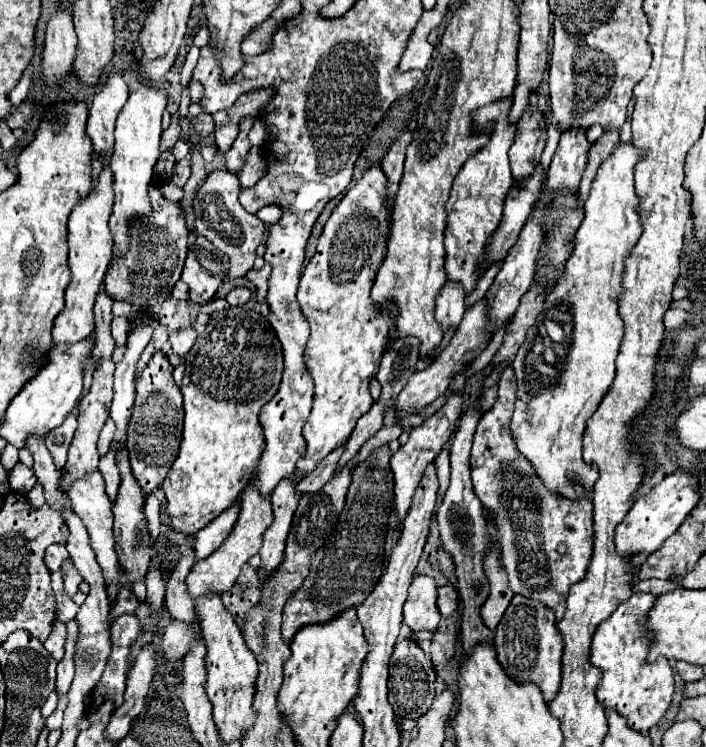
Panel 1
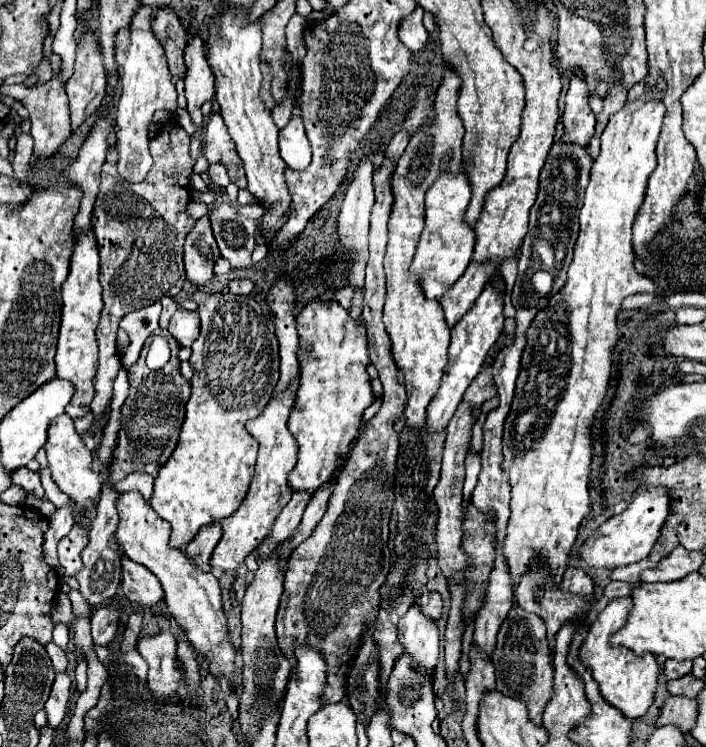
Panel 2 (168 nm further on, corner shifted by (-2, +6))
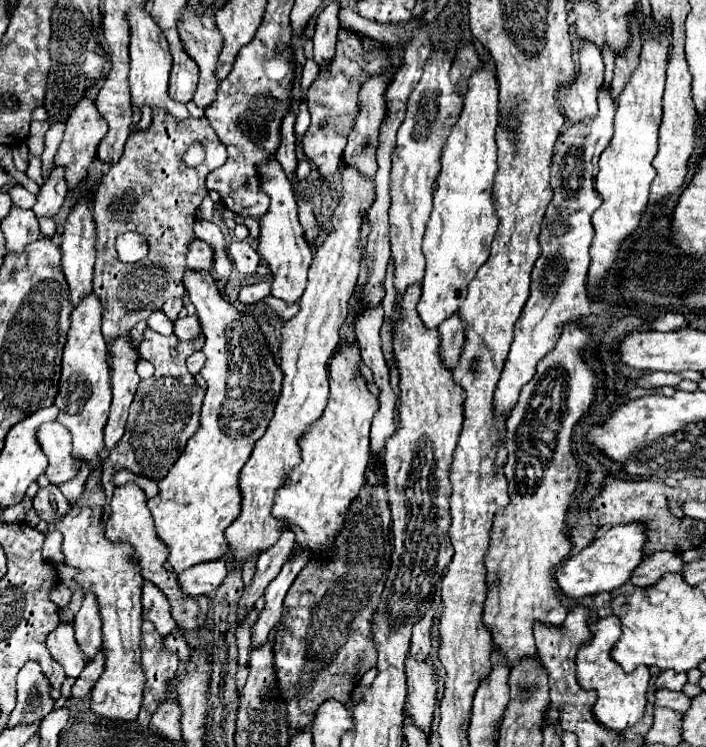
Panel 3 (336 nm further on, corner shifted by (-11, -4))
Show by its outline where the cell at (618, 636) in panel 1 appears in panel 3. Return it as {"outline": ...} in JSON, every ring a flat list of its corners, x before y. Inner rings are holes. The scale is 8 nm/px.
{"outline":[[616,615,604,617,596,623,594,627,594,637,590,643,582,645,578,655,576,655,576,673,578,673,578,683,584,689,596,689,598,691,598,701,592,707,596,719,600,725,614,729,614,731,624,731,626,727,636,725,646,711,646,693,648,693,648,683,650,683,650,669,640,667,632,673,626,673,610,655,614,643,622,635,622,623]]}

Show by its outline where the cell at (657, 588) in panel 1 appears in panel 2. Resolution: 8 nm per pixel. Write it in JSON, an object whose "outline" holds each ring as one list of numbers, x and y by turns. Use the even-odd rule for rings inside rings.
{"outline":[[611,581,611,583,607,583,607,585,605,585,603,595,605,595,607,599,615,599,615,597,627,597,627,595,629,595,629,591,631,591,633,587,635,587,635,585,631,585,631,583,623,583,623,581]]}

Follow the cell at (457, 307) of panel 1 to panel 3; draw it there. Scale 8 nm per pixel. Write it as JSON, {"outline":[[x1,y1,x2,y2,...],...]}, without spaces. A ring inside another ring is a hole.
{"outline":[[474,43,486,67,472,75,460,119,452,127,440,155,442,169,438,175,438,191,434,193,434,209,426,225,422,245,426,255,426,273,418,313,426,327,438,327,460,307,466,297,466,285,490,255,490,245,498,227,492,207,492,181,496,175,498,151,494,139,498,127,498,81,488,51,482,43]]}

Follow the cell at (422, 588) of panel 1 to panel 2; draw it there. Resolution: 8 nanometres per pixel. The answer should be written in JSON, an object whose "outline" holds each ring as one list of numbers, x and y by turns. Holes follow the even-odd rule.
{"outline":[[413,605,399,619,399,643,403,645,403,653,413,657,415,667,423,667,429,675,435,671,439,653,439,629,419,611,419,605]]}

